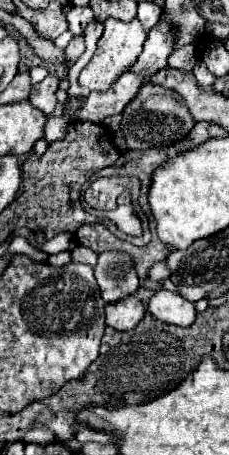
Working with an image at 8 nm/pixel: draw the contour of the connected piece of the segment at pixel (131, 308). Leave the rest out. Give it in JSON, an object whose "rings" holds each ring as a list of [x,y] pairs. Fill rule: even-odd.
{"rings":[[[130,295],[130,297],[124,297],[122,301],[108,303],[104,307],[104,311],[106,311],[106,325],[110,325],[118,331],[128,331],[134,325],[138,325],[138,321],[146,313],[146,307],[142,305],[140,299]]]}

